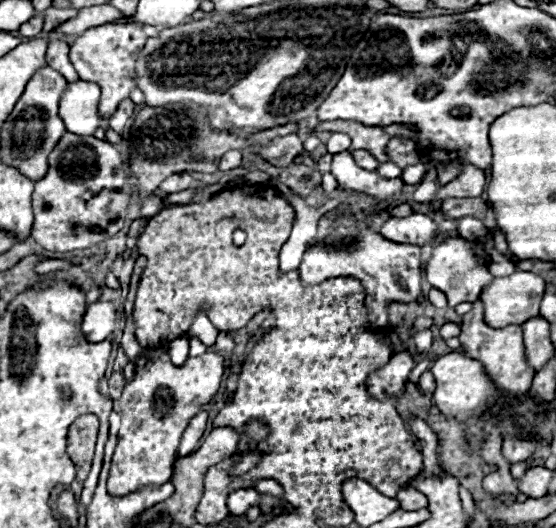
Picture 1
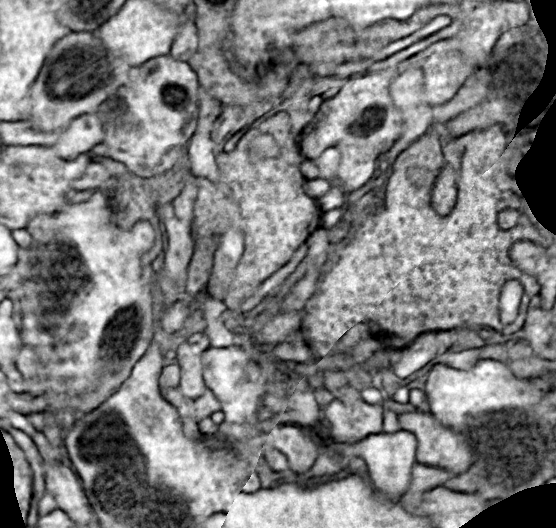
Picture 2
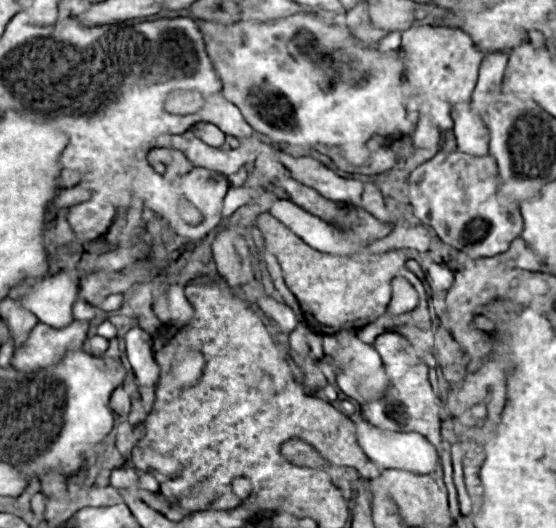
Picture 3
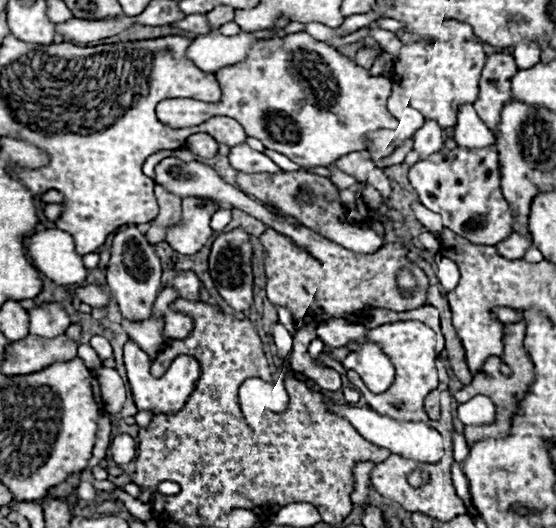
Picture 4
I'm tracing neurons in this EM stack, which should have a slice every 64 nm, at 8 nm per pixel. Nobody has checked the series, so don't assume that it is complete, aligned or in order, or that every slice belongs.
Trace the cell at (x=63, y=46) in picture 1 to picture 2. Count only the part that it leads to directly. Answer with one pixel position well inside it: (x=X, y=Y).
(x=21, y=132)

